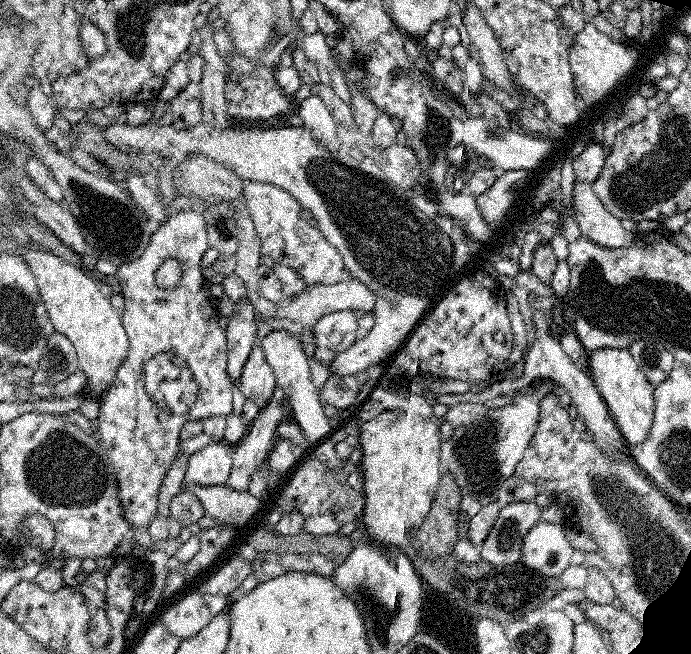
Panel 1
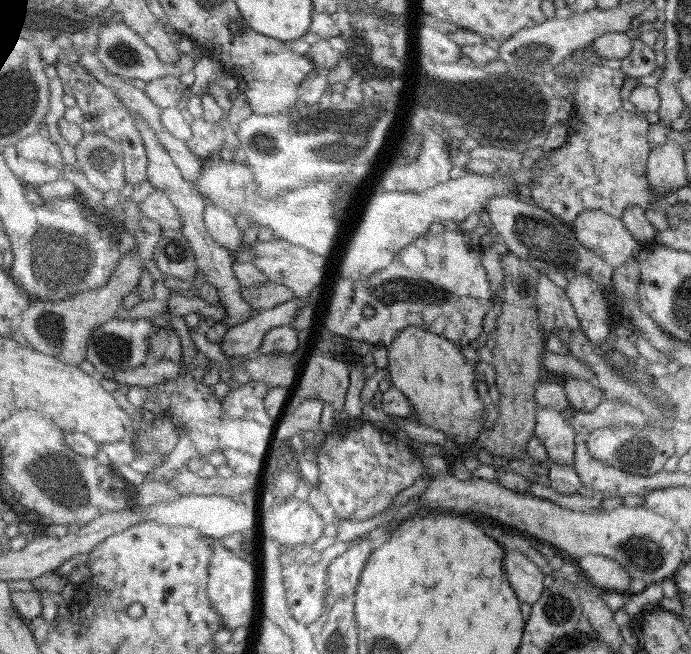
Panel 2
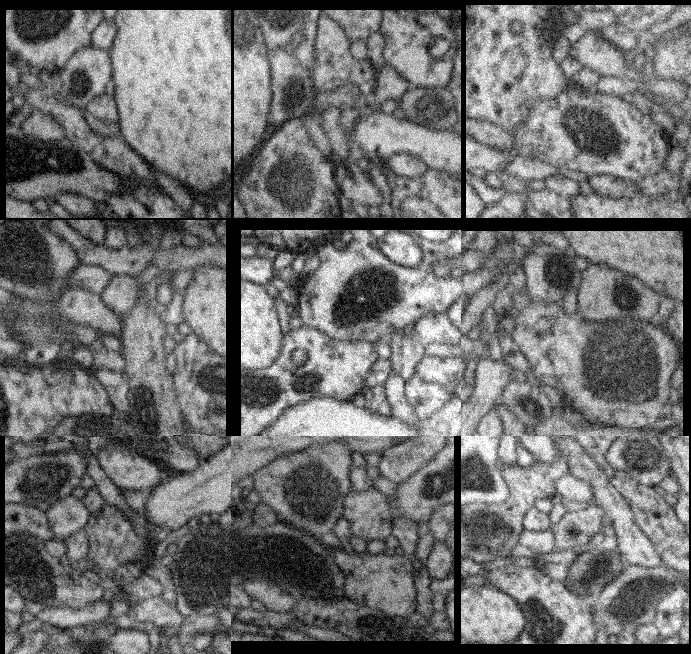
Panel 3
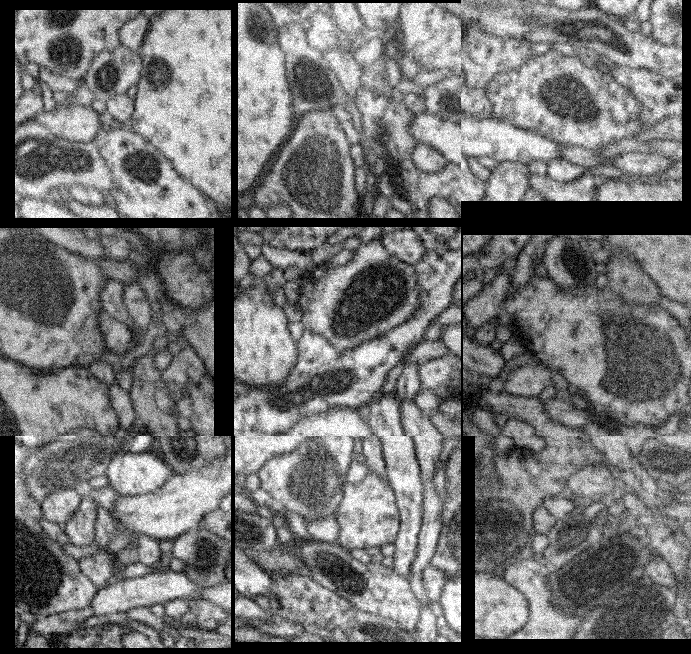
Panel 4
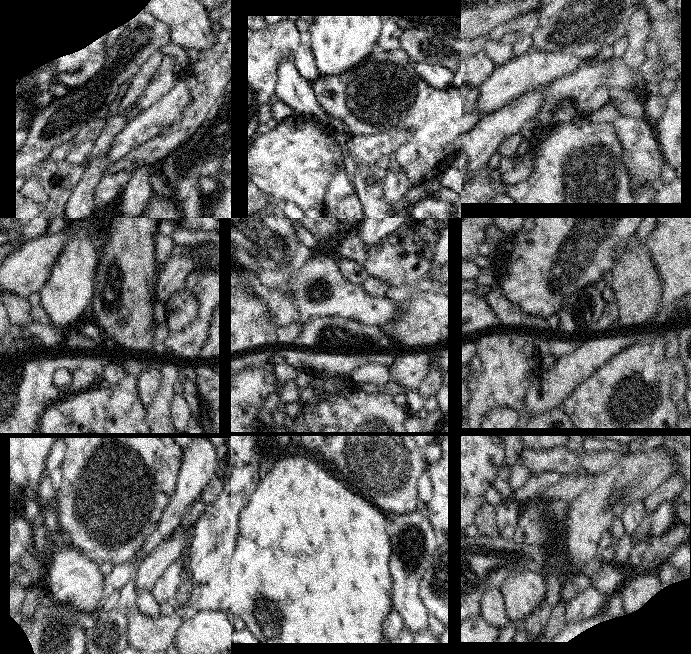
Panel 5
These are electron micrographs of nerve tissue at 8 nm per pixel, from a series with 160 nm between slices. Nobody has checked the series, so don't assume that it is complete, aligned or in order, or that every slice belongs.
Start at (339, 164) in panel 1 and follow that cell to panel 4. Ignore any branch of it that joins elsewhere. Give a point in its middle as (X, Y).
(176, 508)

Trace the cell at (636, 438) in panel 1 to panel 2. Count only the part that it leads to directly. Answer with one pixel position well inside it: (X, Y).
(606, 235)

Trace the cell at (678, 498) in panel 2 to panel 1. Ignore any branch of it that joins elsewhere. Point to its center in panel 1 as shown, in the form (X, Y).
(588, 649)

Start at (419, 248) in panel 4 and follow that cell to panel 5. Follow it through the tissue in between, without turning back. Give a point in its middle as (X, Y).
(409, 367)

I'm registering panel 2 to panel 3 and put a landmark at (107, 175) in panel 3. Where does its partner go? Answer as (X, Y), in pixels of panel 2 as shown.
(540, 519)

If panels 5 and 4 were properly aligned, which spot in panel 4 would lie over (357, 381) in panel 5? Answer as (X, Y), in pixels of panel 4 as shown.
(338, 258)

